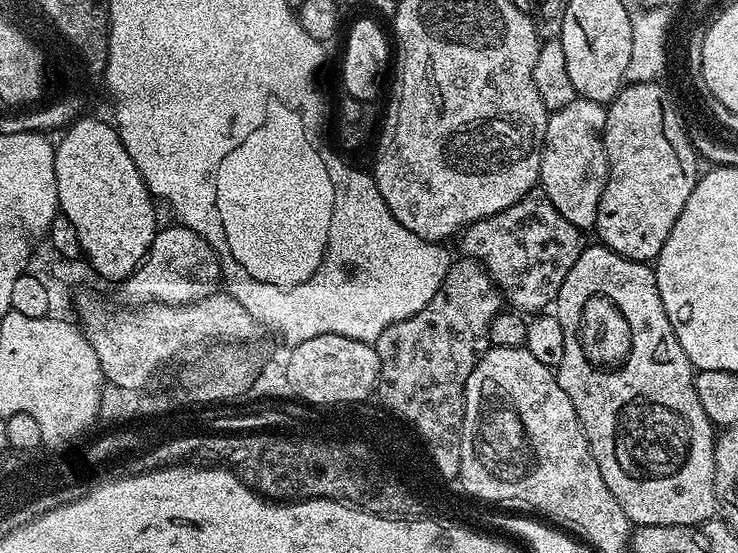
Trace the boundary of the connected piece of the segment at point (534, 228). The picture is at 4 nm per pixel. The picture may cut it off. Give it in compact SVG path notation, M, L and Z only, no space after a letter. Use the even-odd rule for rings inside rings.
M542 190L528 192L514 206L490 218L475 220L459 233L460 248L465 257L477 262L488 271L492 283L500 289L503 299L521 314L540 314L555 301L558 290L574 262L584 251L583 233L558 210Z

